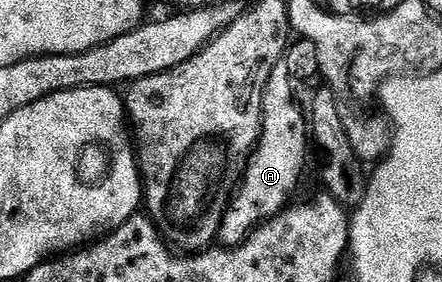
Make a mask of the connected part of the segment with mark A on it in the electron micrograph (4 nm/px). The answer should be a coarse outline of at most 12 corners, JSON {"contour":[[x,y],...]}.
{"contour":[[276,66],[262,132],[216,240],[239,247],[291,206],[306,171],[307,116]]}

